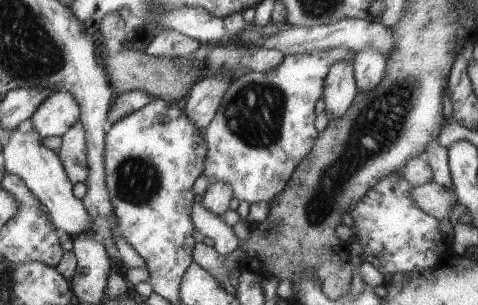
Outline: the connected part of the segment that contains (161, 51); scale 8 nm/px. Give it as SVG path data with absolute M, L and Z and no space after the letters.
M164 28L150 42L146 53L157 58L185 58L192 55L201 43L177 31Z

